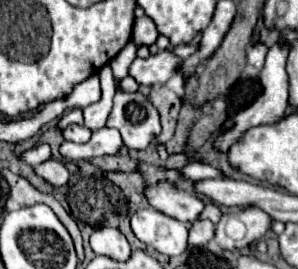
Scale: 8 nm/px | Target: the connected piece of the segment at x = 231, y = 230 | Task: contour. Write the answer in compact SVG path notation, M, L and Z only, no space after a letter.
M244 208L232 214L224 214L216 224L214 242L224 250L242 250L256 244L272 226L272 218L256 208Z

